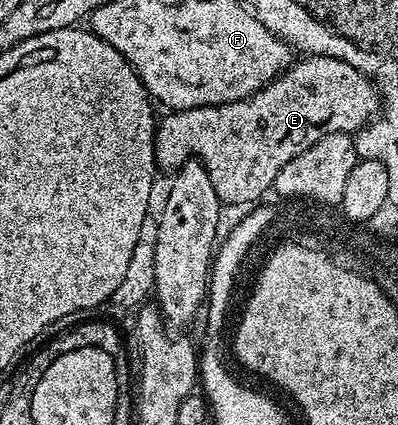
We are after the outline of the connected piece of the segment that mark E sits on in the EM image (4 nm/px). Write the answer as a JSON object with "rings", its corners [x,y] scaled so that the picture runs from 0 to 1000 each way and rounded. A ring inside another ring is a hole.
{"rings":[[[794,127],[789,132],[766,132],[751,151],[734,151],[691,186],[671,200],[663,212],[648,212],[643,221],[628,221],[623,231],[608,231],[593,240],[575,245],[555,245],[553,249],[508,249],[505,254],[485,254],[482,259],[445,259],[437,264],[420,264],[397,280],[389,301],[389,386],[402,402],[422,400],[437,405],[450,393],[462,391],[477,372],[497,372],[500,379],[515,386],[515,395],[525,405],[525,424],[535,424],[535,442],[545,442],[545,461],[553,478],[580,485],[611,485],[618,475],[623,480],[641,480],[661,464],[658,456],[668,447],[678,449],[691,435],[696,414],[706,405],[706,395],[716,395],[716,386],[726,386],[726,376],[736,376],[736,367],[746,367],[756,358],[766,358],[786,339],[796,339],[796,329],[807,329],[829,315],[879,315],[889,318],[894,311],[912,304],[955,266],[957,259],[957,214],[920,174],[912,174],[897,160],[887,160],[887,151],[867,151],[867,141],[854,136],[827,136],[817,127]]]}

